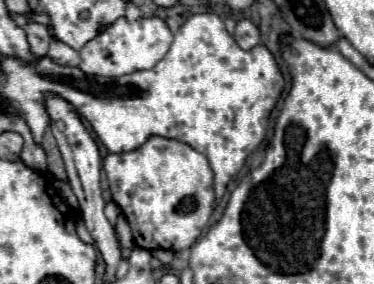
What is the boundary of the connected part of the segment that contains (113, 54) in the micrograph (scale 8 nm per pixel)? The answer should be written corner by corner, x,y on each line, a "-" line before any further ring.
152,16
152,18
138,18
134,22
128,22
126,18
118,18
96,38
92,38
82,46
80,70
84,70
86,74
108,76
108,78
132,74
136,70
148,70
156,66
160,58
164,58
170,44
172,44
172,32
162,18

